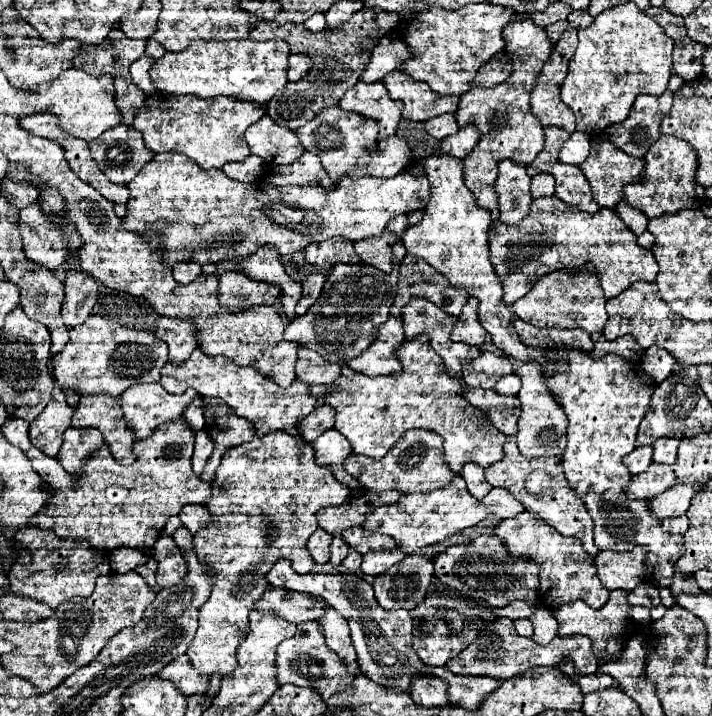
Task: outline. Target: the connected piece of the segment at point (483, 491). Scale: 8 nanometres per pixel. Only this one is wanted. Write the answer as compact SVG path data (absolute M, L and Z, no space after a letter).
M476 463L464 465L464 469L462 469L462 479L466 481L470 495L476 497L476 499L484 499L484 497L490 493L490 489L492 489L492 485L488 485L488 481L486 481L486 477L484 477L484 469L478 467Z

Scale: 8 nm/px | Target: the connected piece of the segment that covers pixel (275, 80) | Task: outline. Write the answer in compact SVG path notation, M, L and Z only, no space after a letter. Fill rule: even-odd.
M280 39L272 41L192 41L186 51L166 53L160 57L152 69L150 79L156 91L194 95L194 97L216 97L232 95L258 105L266 105L276 91L284 89L288 83L288 43Z

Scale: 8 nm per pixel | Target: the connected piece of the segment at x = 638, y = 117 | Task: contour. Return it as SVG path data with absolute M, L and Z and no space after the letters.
M666 91L660 97L640 95L636 97L630 117L610 129L604 129L600 135L612 141L618 149L632 157L644 157L646 151L660 137L660 119L670 113L672 93Z

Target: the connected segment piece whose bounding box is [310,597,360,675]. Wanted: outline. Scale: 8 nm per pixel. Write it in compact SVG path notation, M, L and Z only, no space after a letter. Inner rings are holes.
M310 597L310 599L318 601L326 611L326 615L318 623L320 623L320 629L324 631L328 649L332 649L336 655L340 655L340 659L348 665L348 673L352 673L352 675L360 673L358 661L356 661L356 651L354 651L354 645L350 641L348 621L344 621L344 617L340 613L336 613L332 607L328 607L324 603L324 599L320 599L320 597Z

